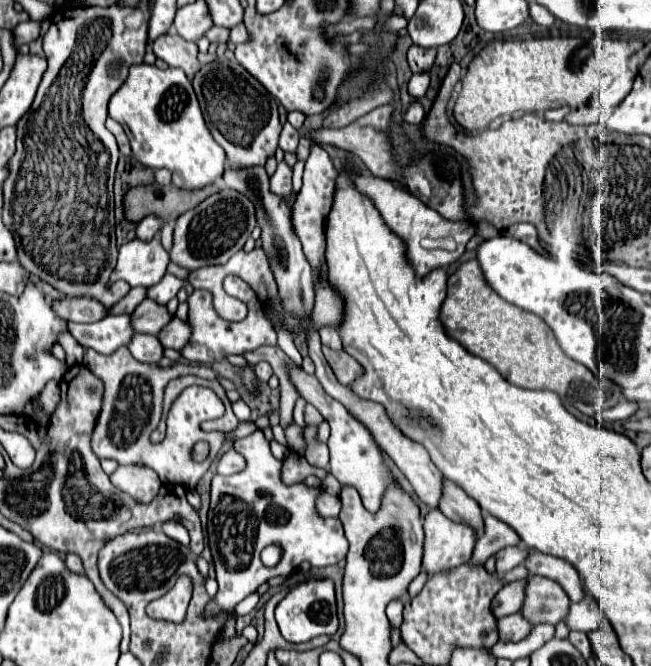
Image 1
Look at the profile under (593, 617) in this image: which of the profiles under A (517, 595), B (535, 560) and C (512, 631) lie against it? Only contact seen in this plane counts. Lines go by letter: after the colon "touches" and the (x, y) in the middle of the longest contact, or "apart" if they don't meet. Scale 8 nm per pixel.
A: apart
B: touches (580, 600)
C: apart

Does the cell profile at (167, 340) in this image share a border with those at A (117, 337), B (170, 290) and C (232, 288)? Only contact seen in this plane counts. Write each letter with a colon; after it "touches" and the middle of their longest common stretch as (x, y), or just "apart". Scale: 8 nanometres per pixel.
A: apart
B: apart
C: touches (190, 336)

